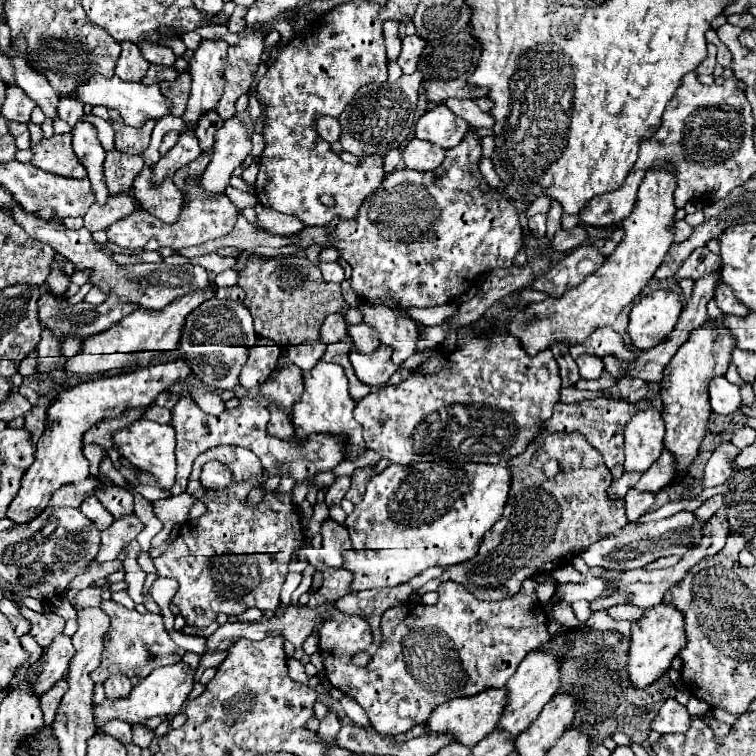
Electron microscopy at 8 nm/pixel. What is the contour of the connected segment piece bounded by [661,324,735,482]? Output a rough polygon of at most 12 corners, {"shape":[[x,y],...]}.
{"shape":[[713,324],[691,332],[661,378],[665,450],[677,478],[699,456],[707,386],[735,340]]}

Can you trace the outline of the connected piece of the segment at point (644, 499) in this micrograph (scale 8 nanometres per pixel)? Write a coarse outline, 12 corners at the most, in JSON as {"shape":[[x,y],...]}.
{"shape":[[629,490],[625,514],[637,522],[649,512],[655,496],[651,492]]}

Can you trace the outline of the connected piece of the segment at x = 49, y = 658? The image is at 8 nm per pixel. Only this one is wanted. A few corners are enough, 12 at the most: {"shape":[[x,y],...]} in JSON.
{"shape":[[59,634],[35,664],[31,688],[43,696],[67,676],[73,654],[69,636]]}

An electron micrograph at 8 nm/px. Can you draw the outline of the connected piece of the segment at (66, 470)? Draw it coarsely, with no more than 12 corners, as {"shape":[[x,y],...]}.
{"shape":[[187,362],[63,390],[35,462],[7,508],[31,522],[55,490],[89,476],[81,438],[95,422],[147,408]]}

